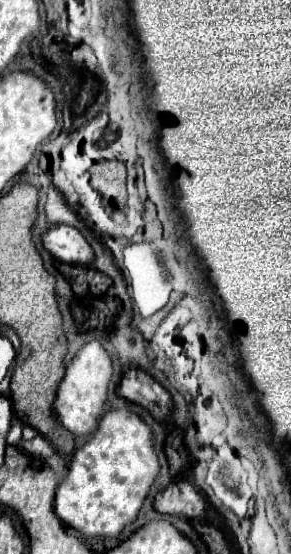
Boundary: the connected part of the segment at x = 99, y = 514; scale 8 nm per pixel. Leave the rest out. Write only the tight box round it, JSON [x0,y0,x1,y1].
[55,408,159,538]

